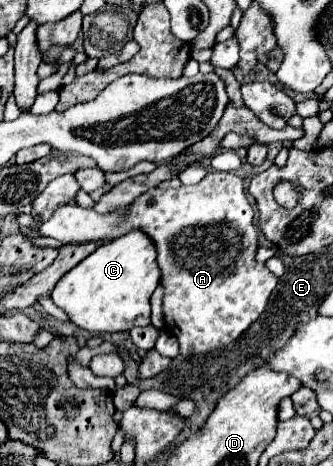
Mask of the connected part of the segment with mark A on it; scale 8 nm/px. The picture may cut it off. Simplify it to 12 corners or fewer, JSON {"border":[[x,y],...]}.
{"border":[[243,179],[149,189],[123,217],[59,205],[61,243],[143,229],[181,355],[237,339],[277,277]]}

